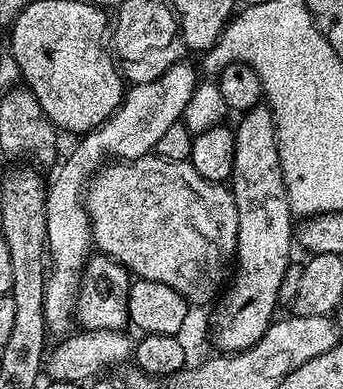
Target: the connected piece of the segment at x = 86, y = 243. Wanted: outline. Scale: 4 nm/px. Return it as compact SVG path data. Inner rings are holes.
M178 62L169 66L159 78L154 78L151 82L131 84L124 91L119 109L105 123L86 133L80 139L83 141L68 154L67 161L56 170L55 177L50 177L47 185L49 275L45 286L45 322L48 333L67 334L73 328L73 317L77 312L81 291L79 271L88 267L87 255L93 252L91 219L85 207L85 193L91 177L104 162L112 158L122 162L154 153L157 141L169 131L169 126L182 121L183 111L186 110L197 85L195 74L197 75L197 68L194 63L191 65Z

